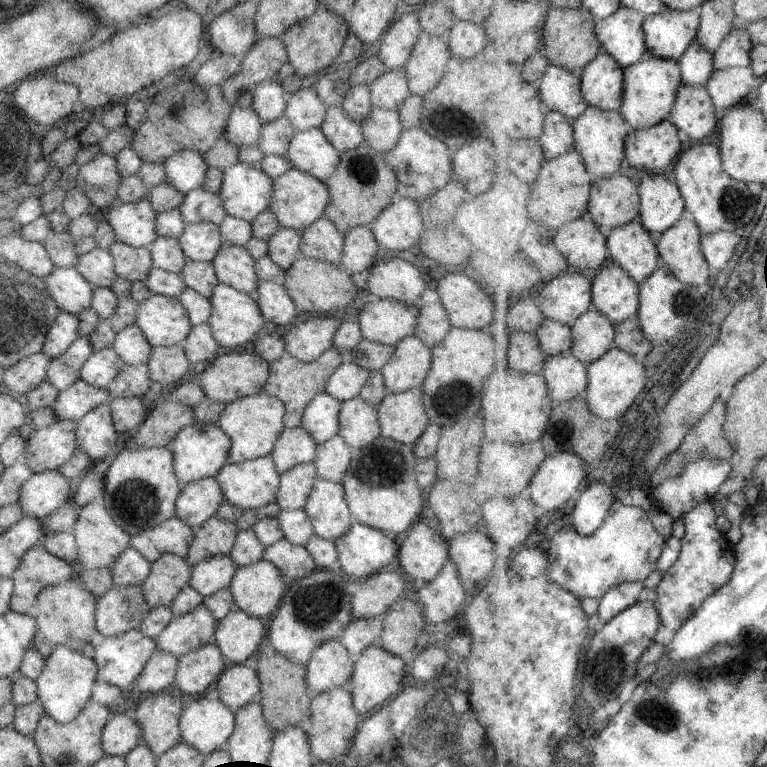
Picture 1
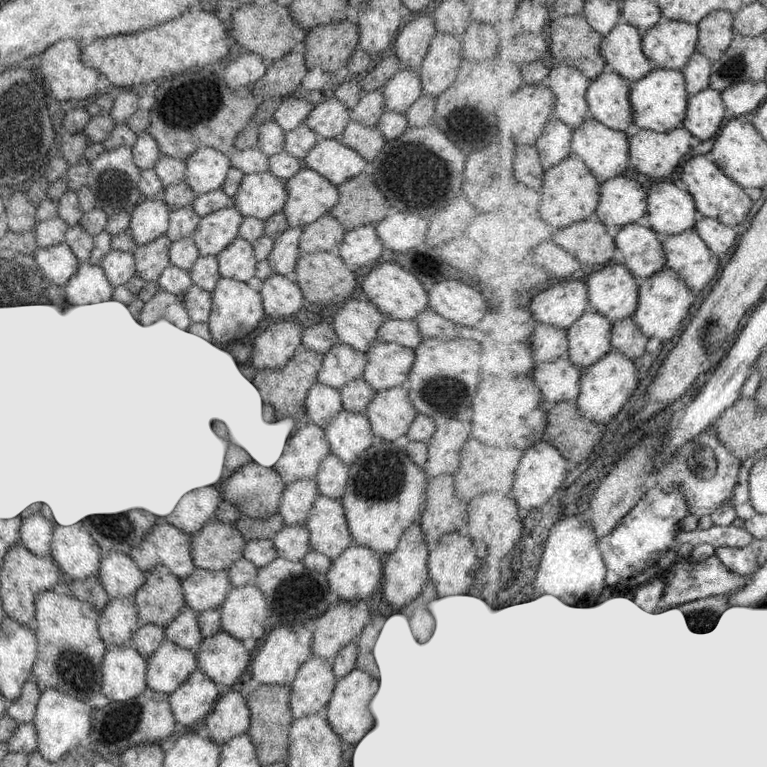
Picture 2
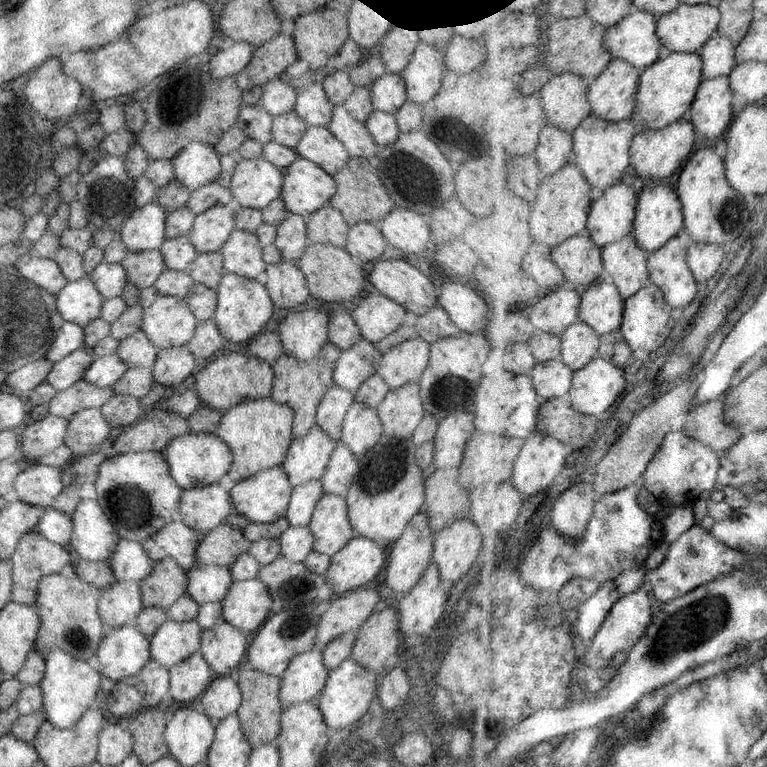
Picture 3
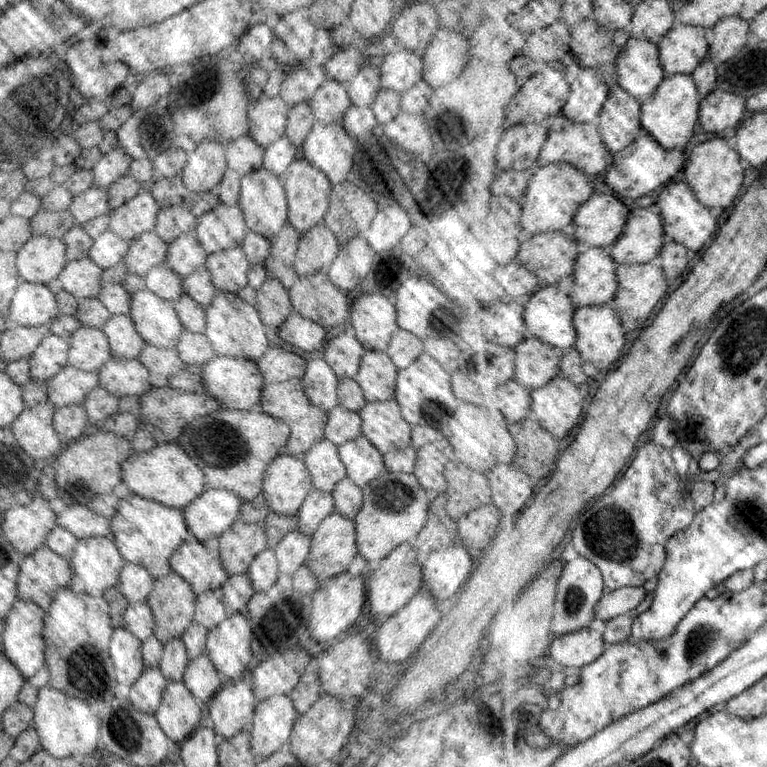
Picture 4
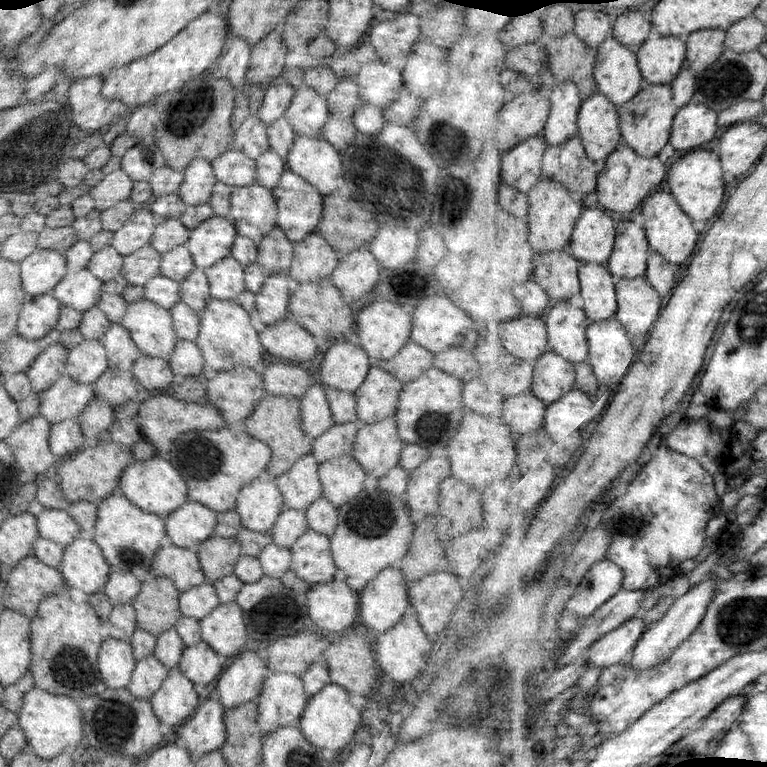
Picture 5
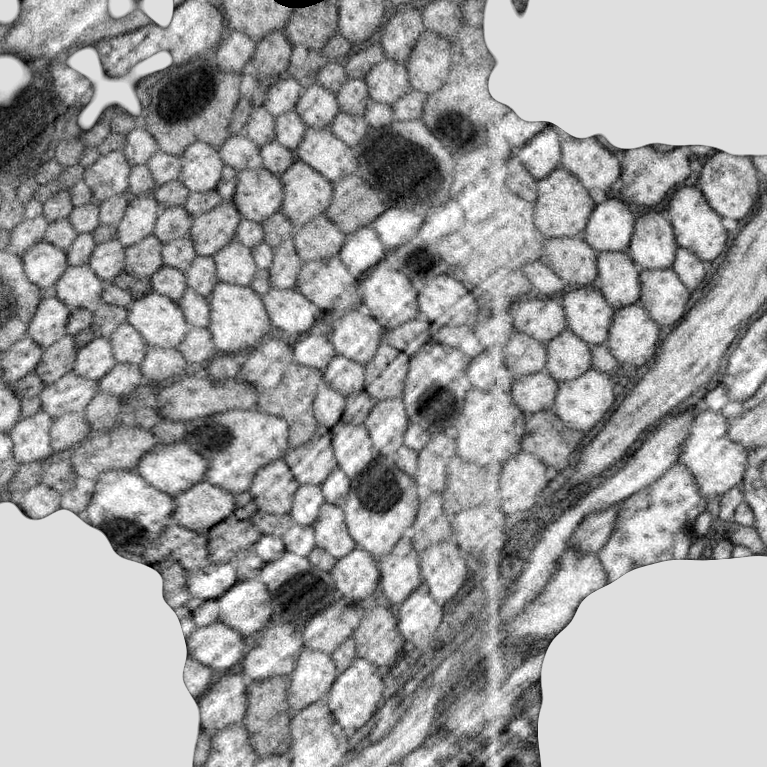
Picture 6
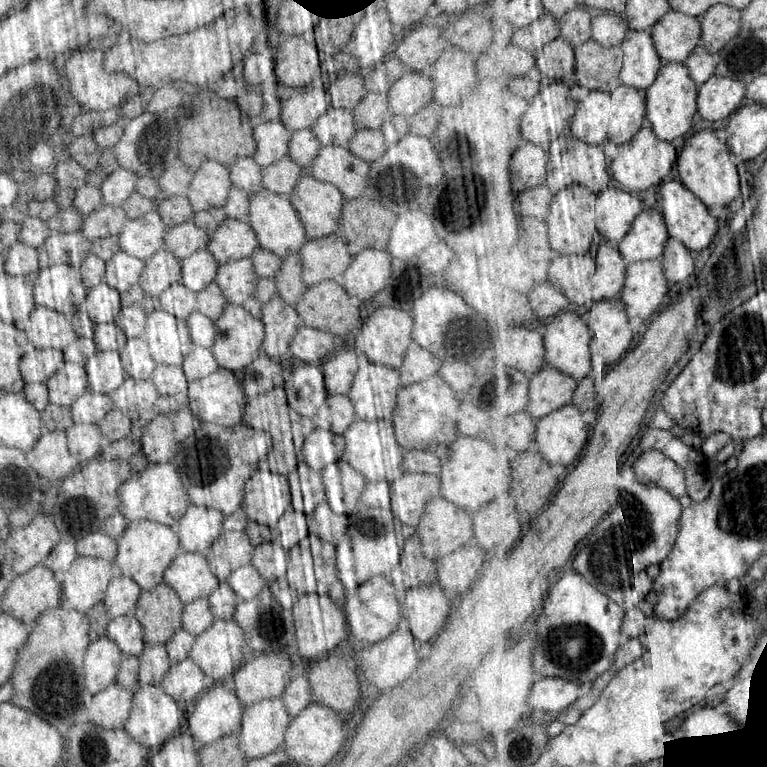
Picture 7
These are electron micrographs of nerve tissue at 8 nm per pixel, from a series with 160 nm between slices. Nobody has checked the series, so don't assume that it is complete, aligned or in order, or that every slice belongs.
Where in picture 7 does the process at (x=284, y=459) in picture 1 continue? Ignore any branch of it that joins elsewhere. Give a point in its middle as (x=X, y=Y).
(x=306, y=495)

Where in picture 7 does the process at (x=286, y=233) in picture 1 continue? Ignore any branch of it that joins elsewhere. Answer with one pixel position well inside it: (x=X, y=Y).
(x=280, y=319)

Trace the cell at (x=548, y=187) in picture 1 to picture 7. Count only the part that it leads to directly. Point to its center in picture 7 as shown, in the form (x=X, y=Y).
(x=577, y=214)

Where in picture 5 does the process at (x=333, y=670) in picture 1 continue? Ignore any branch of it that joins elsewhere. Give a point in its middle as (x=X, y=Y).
(x=281, y=700)

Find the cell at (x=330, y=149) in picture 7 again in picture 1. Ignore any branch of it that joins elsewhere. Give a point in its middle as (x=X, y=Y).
(x=308, y=151)

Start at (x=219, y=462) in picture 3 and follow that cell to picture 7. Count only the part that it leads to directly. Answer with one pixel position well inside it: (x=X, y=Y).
(x=157, y=495)

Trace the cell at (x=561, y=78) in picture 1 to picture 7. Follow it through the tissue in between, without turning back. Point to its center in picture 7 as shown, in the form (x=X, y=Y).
(x=596, y=113)

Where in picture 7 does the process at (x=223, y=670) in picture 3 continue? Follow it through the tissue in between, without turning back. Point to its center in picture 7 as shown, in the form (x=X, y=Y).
(x=184, y=681)

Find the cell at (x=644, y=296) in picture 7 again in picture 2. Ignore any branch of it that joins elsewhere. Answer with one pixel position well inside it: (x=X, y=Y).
(x=688, y=254)

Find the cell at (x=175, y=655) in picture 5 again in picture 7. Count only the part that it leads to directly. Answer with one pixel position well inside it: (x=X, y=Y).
(x=153, y=664)

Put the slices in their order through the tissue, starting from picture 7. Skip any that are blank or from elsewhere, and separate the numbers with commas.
7, 4, 5, 6, 2, 3, 1

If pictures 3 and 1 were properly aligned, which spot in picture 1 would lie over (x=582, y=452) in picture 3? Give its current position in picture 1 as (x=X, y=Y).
(x=591, y=467)

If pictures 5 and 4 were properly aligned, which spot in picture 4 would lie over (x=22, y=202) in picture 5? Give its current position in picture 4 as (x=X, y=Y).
(x=16, y=182)

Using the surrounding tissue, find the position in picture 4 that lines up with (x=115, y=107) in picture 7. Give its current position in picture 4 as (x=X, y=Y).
(x=121, y=89)

